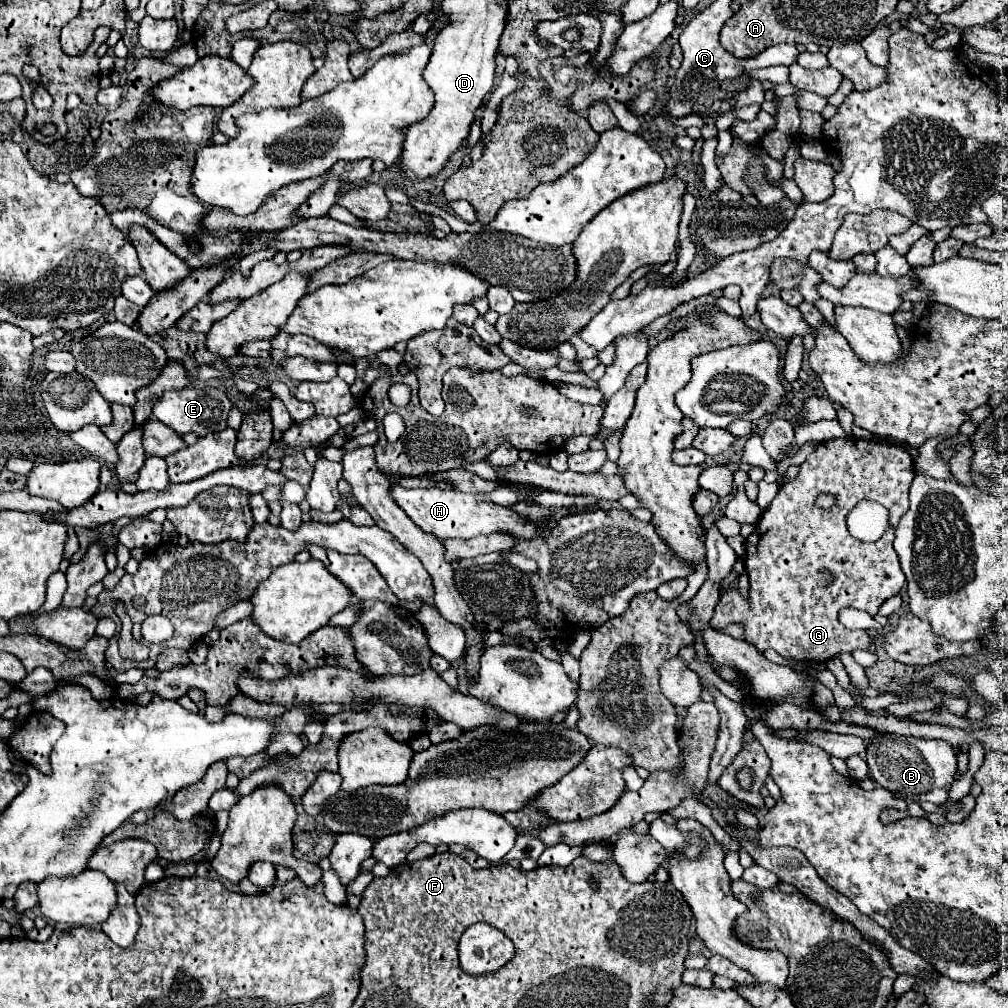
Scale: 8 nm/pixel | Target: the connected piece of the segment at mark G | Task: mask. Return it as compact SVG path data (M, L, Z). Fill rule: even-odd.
M829 439L819 443L815 453L801 465L801 473L791 483L783 483L781 491L773 499L767 511L755 525L755 531L745 541L745 569L749 575L749 601L745 601L737 589L725 591L715 607L711 619L713 629L723 629L729 623L741 623L745 627L745 641L757 649L775 649L781 657L803 661L827 661L839 653L851 653L855 649L869 649L869 635L865 631L845 629L837 613L843 607L855 607L875 615L881 603L897 593L905 585L905 575L899 567L897 553L893 549L895 527L909 507L909 487L915 477L913 457L899 445L881 443L875 439ZM823 493L831 493L835 503L831 509L821 509L815 499ZM863 499L881 503L889 511L889 529L875 543L863 543L847 531L847 513Z

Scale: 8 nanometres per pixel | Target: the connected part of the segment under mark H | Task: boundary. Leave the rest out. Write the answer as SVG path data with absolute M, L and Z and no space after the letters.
M391 483L391 497L393 501L407 513L407 517L421 527L427 533L433 533L439 539L459 537L459 539L471 539L477 535L491 535L495 531L507 531L515 535L517 539L533 539L541 533L539 527L529 523L525 517L517 515L515 511L495 505L485 499L475 499L469 493L461 493L455 489L437 489L437 487L417 487L417 489L405 489L399 483Z

